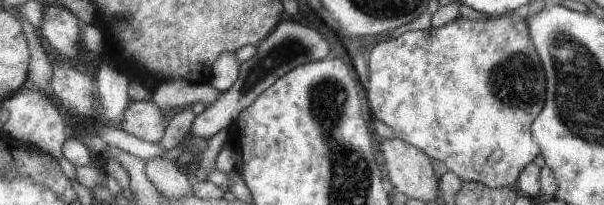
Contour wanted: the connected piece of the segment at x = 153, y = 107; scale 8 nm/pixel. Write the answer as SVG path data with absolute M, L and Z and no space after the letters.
M134 100L124 111L118 128L149 142L158 142L164 135L168 113L152 101Z

